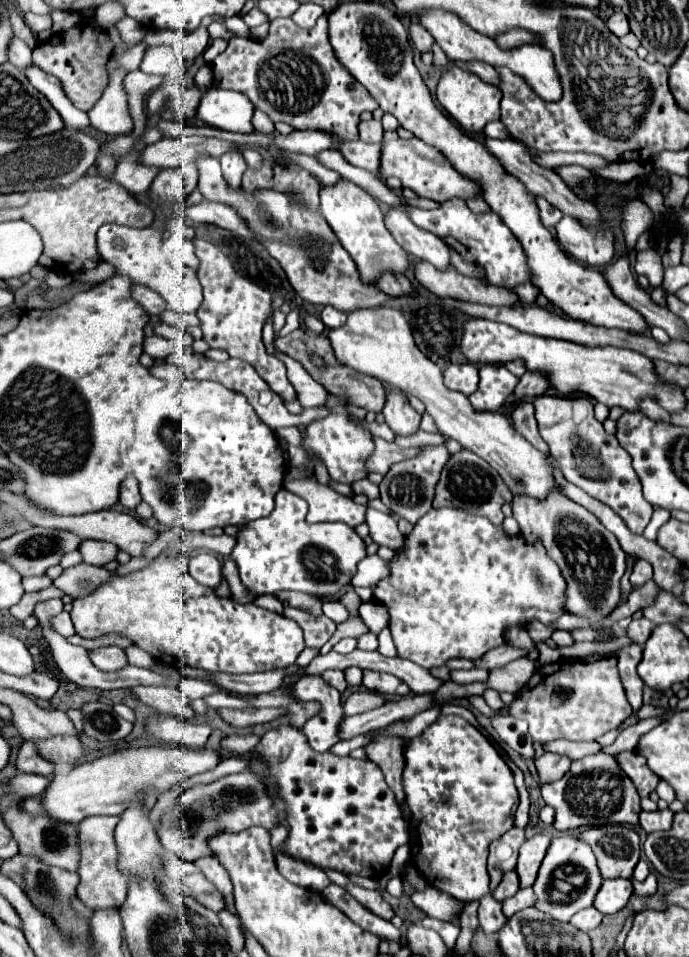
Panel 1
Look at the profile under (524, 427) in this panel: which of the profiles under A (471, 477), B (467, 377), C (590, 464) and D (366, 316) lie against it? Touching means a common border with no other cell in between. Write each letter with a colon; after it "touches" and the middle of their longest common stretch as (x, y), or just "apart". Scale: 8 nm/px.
A: apart
B: apart
C: touches (538, 428)
D: touches (525, 438)

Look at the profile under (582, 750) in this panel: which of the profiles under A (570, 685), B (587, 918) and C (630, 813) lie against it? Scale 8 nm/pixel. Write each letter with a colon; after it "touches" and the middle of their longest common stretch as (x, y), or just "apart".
A: touches (568, 739)
B: apart
C: touches (586, 755)

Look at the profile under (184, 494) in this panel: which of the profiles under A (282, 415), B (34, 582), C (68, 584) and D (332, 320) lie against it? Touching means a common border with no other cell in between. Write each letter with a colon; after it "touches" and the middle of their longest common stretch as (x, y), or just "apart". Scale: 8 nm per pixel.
A: touches (240, 394)
B: apart
C: apart
D: apart

